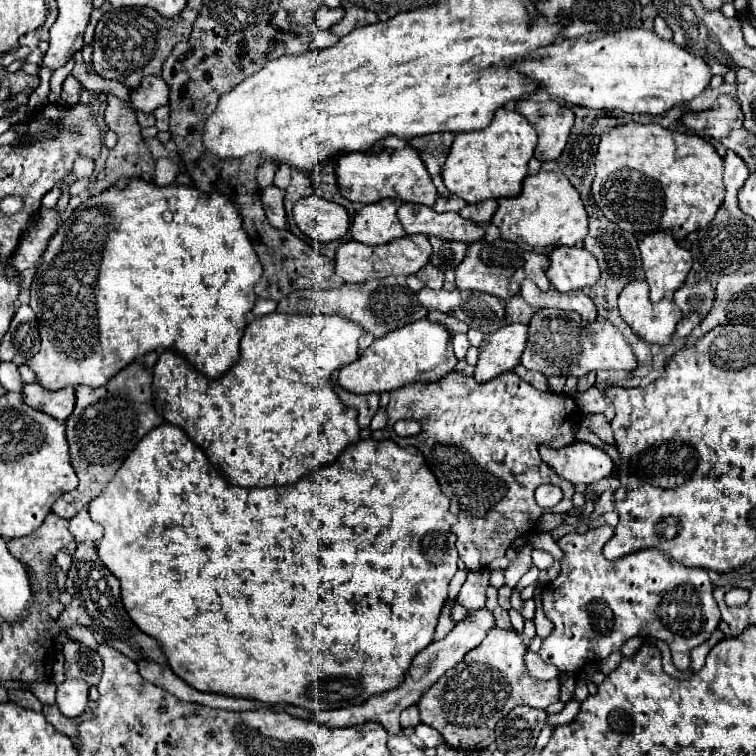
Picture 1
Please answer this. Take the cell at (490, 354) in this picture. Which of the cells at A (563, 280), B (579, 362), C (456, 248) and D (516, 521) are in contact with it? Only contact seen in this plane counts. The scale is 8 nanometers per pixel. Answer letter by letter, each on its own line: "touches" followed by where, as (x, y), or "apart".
A: apart
B: touches (525, 344)
C: apart
D: touches (492, 378)

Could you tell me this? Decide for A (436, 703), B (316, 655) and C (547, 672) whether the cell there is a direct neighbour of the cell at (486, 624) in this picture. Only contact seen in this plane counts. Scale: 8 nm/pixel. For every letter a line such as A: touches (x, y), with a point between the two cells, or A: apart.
A: touches (456, 664)
B: touches (382, 692)
C: apart

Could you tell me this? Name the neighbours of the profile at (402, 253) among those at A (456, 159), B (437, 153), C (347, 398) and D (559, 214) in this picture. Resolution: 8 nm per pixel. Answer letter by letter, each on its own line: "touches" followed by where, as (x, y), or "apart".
A: apart
B: apart
C: apart
D: apart

